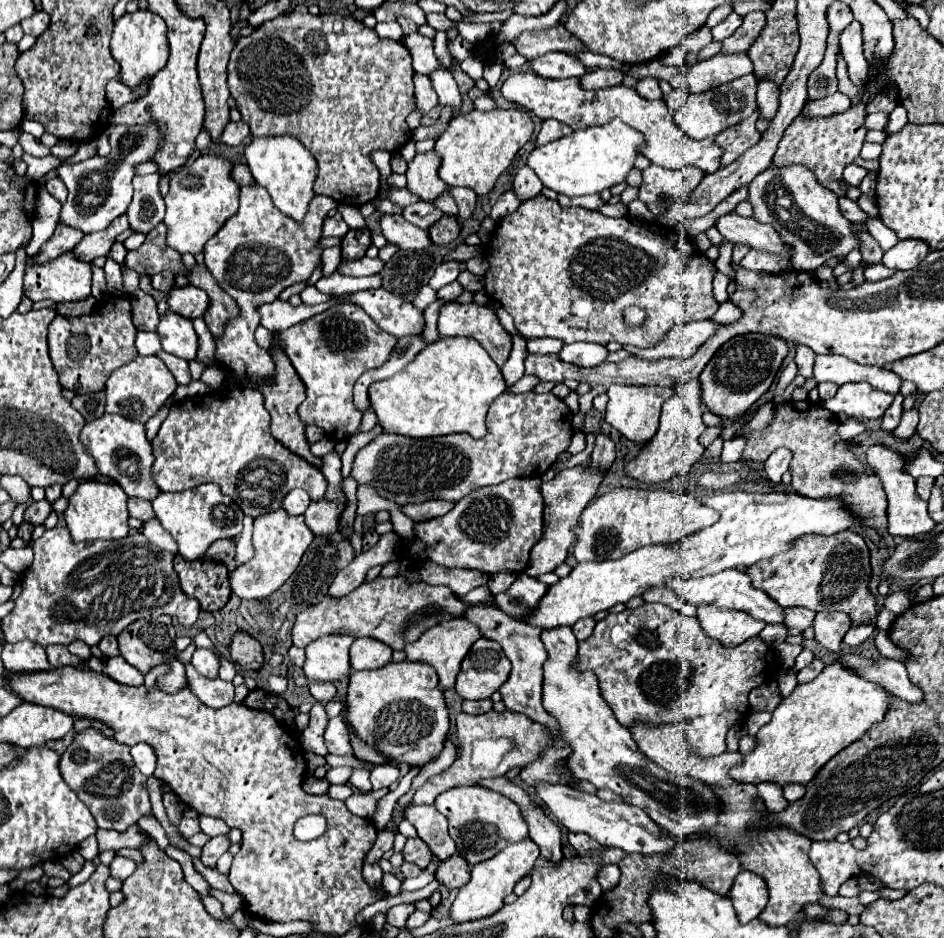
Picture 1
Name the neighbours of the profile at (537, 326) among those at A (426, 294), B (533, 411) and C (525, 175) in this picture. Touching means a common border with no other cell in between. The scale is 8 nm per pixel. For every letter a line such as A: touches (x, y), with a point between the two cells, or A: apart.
A: apart
B: apart
C: touches (532, 197)

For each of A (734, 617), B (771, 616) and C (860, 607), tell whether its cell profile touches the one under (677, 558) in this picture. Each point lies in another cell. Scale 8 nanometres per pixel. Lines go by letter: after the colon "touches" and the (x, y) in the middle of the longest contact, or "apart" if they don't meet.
A: apart
B: touches (699, 576)
C: touches (794, 543)

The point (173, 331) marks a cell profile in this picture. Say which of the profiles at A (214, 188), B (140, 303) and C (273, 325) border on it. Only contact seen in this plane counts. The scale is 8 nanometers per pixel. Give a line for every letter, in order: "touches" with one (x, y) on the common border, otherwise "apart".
A: apart
B: touches (158, 323)
C: apart

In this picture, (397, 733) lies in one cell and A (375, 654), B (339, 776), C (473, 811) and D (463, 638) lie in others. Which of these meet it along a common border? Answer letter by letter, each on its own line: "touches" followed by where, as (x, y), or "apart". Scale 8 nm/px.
A: touches (373, 668)
B: apart
C: apart
D: touches (431, 667)

